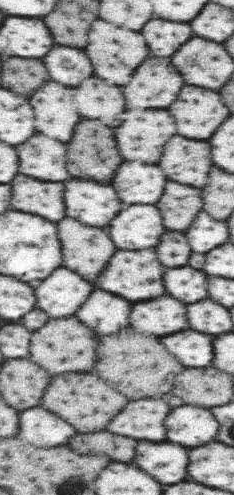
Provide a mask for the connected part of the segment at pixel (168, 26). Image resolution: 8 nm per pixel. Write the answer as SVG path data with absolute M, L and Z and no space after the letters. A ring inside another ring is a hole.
M151 19L143 27L143 35L147 39L149 49L155 57L169 57L173 55L185 41L193 37L193 31L187 23Z

